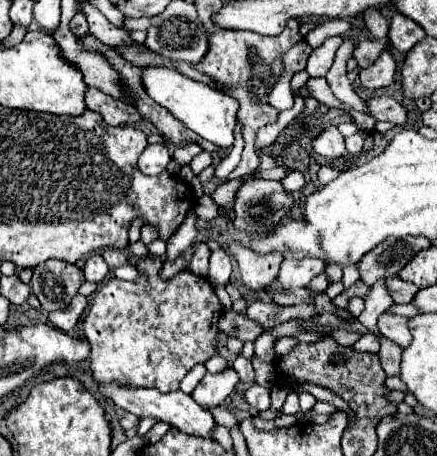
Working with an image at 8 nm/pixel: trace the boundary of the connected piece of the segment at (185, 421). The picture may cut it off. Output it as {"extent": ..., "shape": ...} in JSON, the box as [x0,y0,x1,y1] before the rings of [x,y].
{"extent":[98,384,218,438],"shape":[[[98,384],[98,390],[112,398],[116,406],[120,406],[122,410],[126,412],[132,412],[136,414],[138,418],[146,418],[146,416],[152,416],[152,418],[158,418],[174,428],[178,428],[180,432],[184,434],[190,434],[190,436],[200,436],[200,438],[212,438],[212,432],[214,428],[218,426],[214,416],[198,406],[190,394],[184,394],[182,390],[176,390],[176,392],[168,392],[168,394],[162,394],[158,392],[156,388],[126,388],[126,386],[120,386],[120,384]]]}

